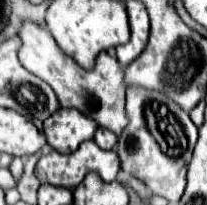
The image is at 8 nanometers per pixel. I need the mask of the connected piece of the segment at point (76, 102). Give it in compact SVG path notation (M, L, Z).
M25 22L25 26L19 32L19 38L23 40L23 46L19 50L21 64L41 80L45 80L57 94L59 104L63 108L77 108L85 116L93 118L99 126L109 128L117 136L125 130L125 124L129 124L125 116L125 82L123 82L123 68L119 62L109 56L107 52L101 52L97 56L95 68L85 70L81 68L71 56L67 56L49 30L45 26L35 26L33 22Z

